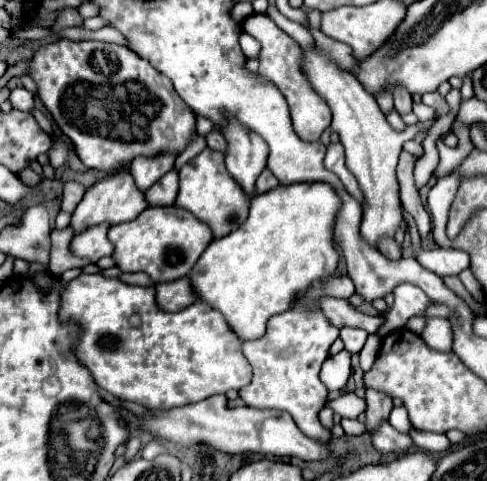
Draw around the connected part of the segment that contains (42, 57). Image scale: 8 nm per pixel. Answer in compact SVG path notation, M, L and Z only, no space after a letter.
M54 41L34 53L30 77L38 83L40 101L90 169L116 171L136 155L182 153L194 133L196 117L176 95L170 79L128 47L102 41Z

